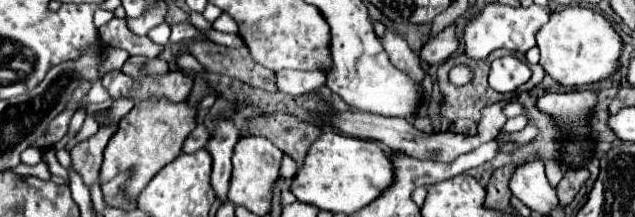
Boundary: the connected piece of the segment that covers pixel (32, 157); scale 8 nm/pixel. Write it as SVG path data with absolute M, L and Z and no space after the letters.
M27 148L27 150L21 154L21 162L23 162L23 164L29 164L29 166L39 164L41 160L43 160L43 154L41 154L41 150L37 150L37 148Z

